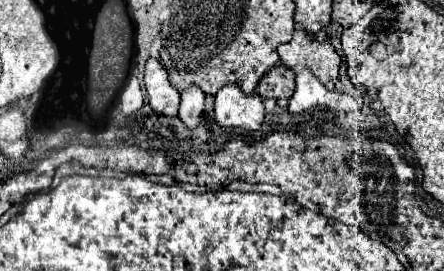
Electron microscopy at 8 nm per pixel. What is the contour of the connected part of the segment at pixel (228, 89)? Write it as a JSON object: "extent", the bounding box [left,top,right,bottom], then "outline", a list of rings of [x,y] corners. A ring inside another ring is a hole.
{"extent":[214,82,264,130],"outline":[[[236,82],[224,84],[216,92],[214,116],[220,126],[238,126],[246,130],[258,130],[264,122],[264,98],[258,92],[244,94]]]}

